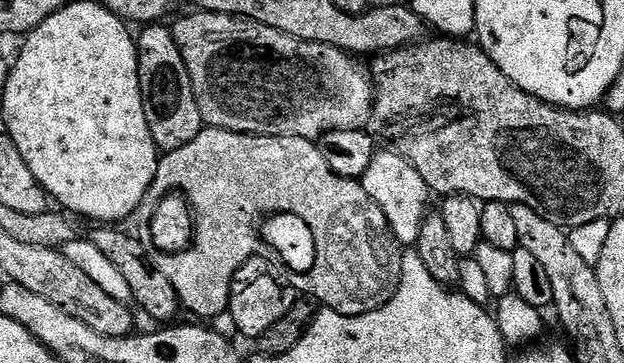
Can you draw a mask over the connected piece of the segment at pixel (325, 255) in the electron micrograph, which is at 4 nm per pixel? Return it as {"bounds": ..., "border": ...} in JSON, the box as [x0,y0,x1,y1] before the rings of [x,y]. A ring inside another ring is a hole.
{"bounds":[132,127,404,321],"border":[[[203,127],[202,132],[196,138],[192,138],[192,142],[188,142],[188,146],[180,146],[180,150],[167,152],[159,159],[158,169],[154,175],[152,186],[148,190],[144,202],[140,202],[137,213],[132,220],[132,225],[134,224],[134,228],[132,227],[133,235],[137,236],[141,244],[150,244],[152,214],[156,210],[158,203],[167,194],[181,194],[185,196],[186,202],[190,205],[194,217],[194,238],[189,248],[183,248],[175,251],[173,254],[155,251],[153,253],[154,265],[156,266],[156,270],[160,270],[160,274],[168,277],[168,282],[172,282],[172,286],[176,286],[179,305],[185,311],[187,308],[194,316],[203,316],[206,319],[203,321],[213,321],[214,316],[227,312],[230,307],[230,286],[233,276],[247,262],[255,259],[259,255],[257,253],[258,251],[263,251],[264,241],[260,235],[260,229],[264,223],[264,219],[278,216],[282,212],[291,212],[292,214],[296,214],[296,218],[304,218],[308,222],[308,226],[314,229],[314,237],[316,238],[316,254],[318,257],[316,258],[312,271],[289,273],[288,278],[290,280],[288,280],[288,284],[295,292],[305,294],[307,297],[317,300],[322,308],[331,308],[333,312],[339,312],[345,316],[359,316],[360,314],[368,314],[372,310],[380,310],[380,306],[387,304],[396,294],[396,290],[400,286],[404,248],[392,234],[384,210],[380,210],[380,206],[376,206],[376,202],[372,202],[372,198],[368,198],[368,194],[364,190],[361,182],[349,180],[348,178],[340,178],[340,174],[336,174],[332,170],[332,166],[328,166],[328,162],[324,162],[324,154],[322,153],[321,147],[315,141],[305,140],[304,138],[292,138],[291,136],[254,136],[251,132],[233,132],[232,130],[224,130],[223,128]]]}

